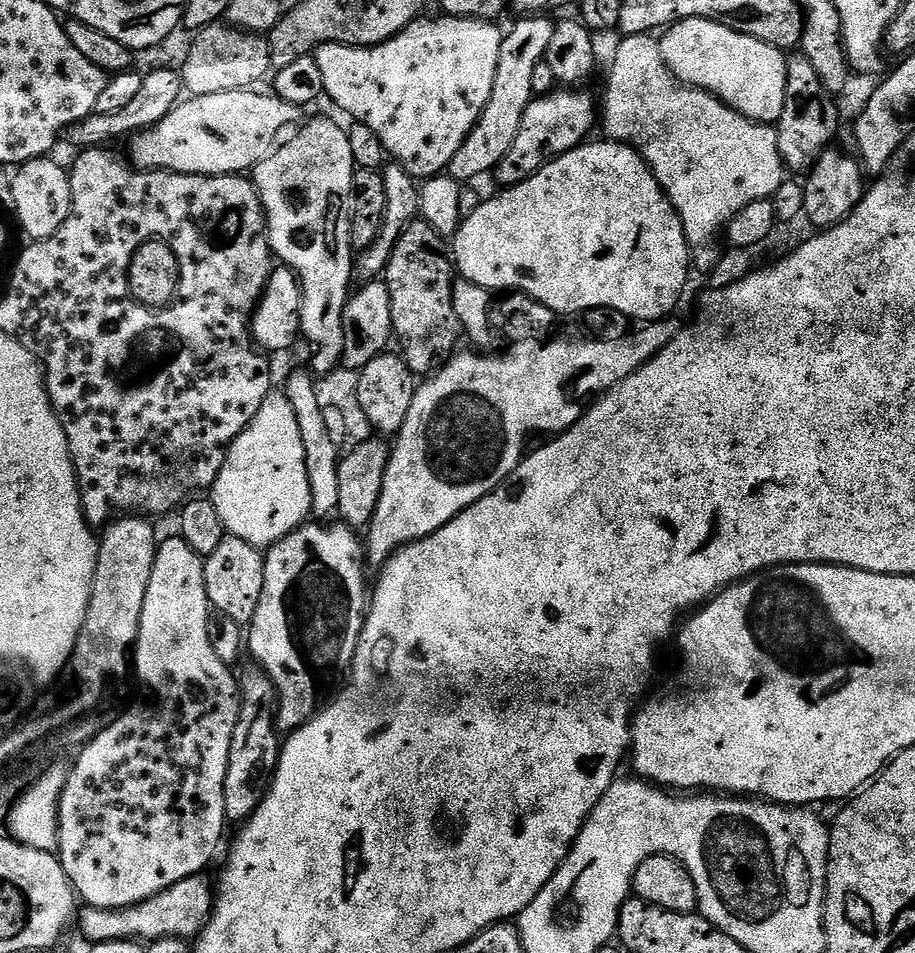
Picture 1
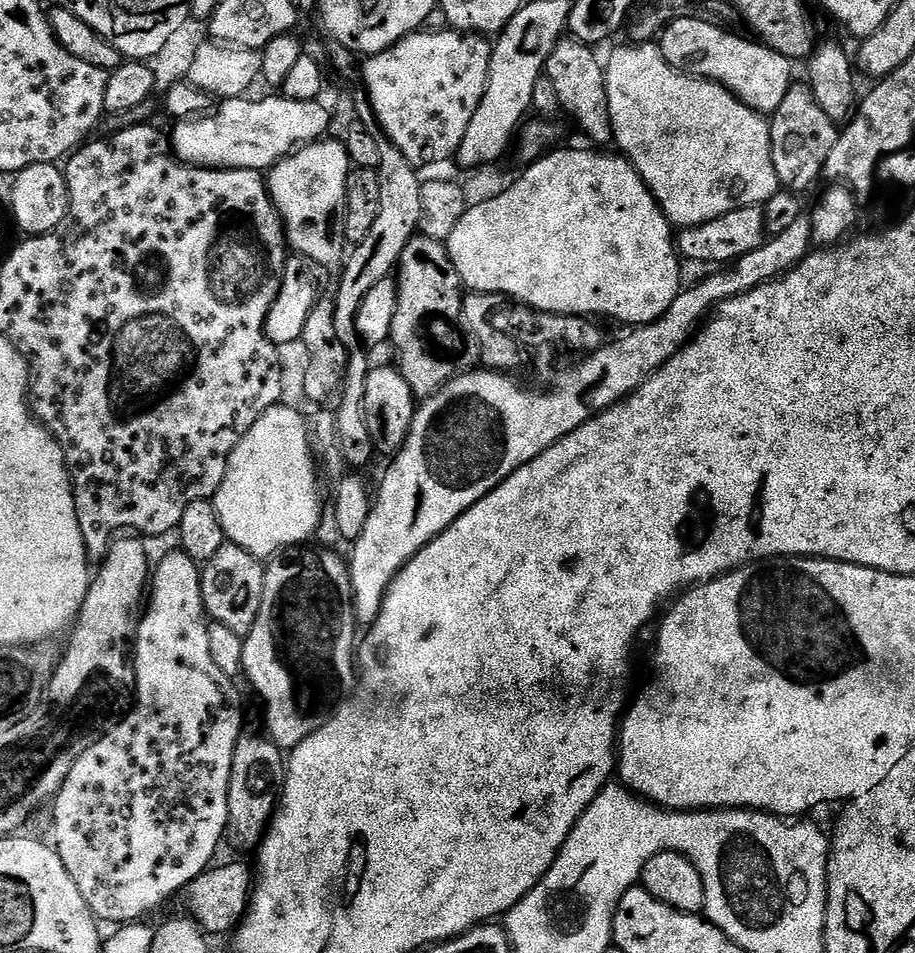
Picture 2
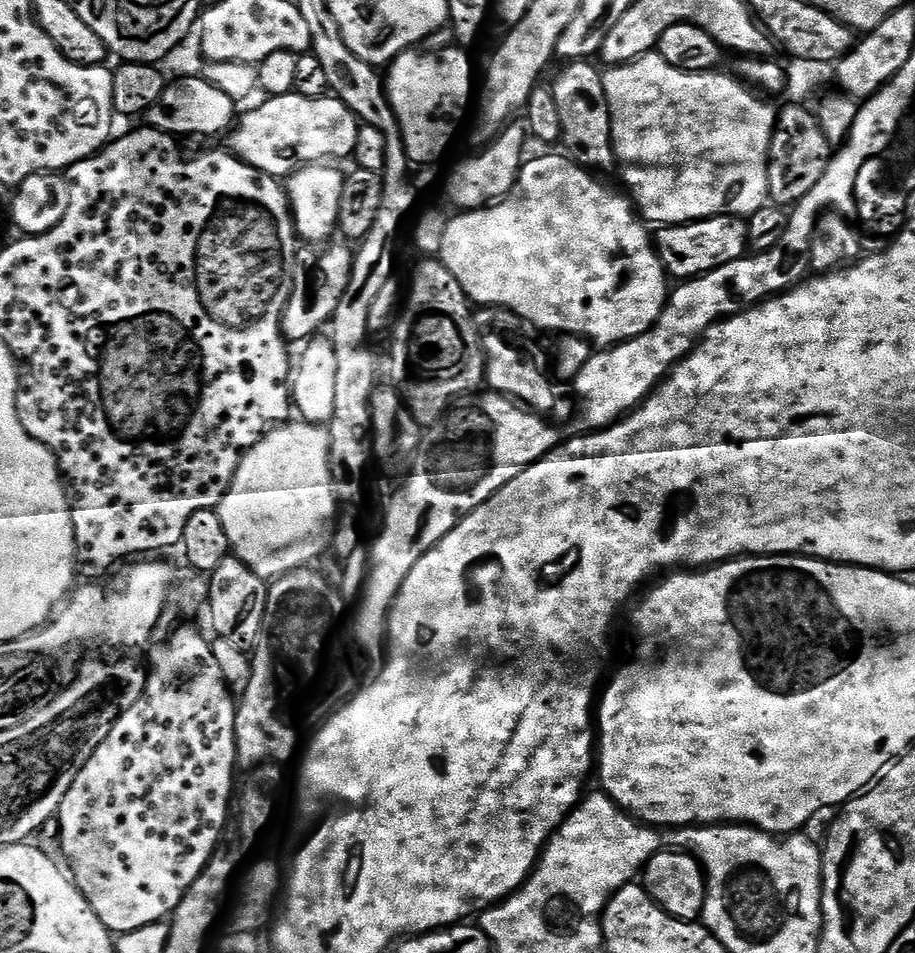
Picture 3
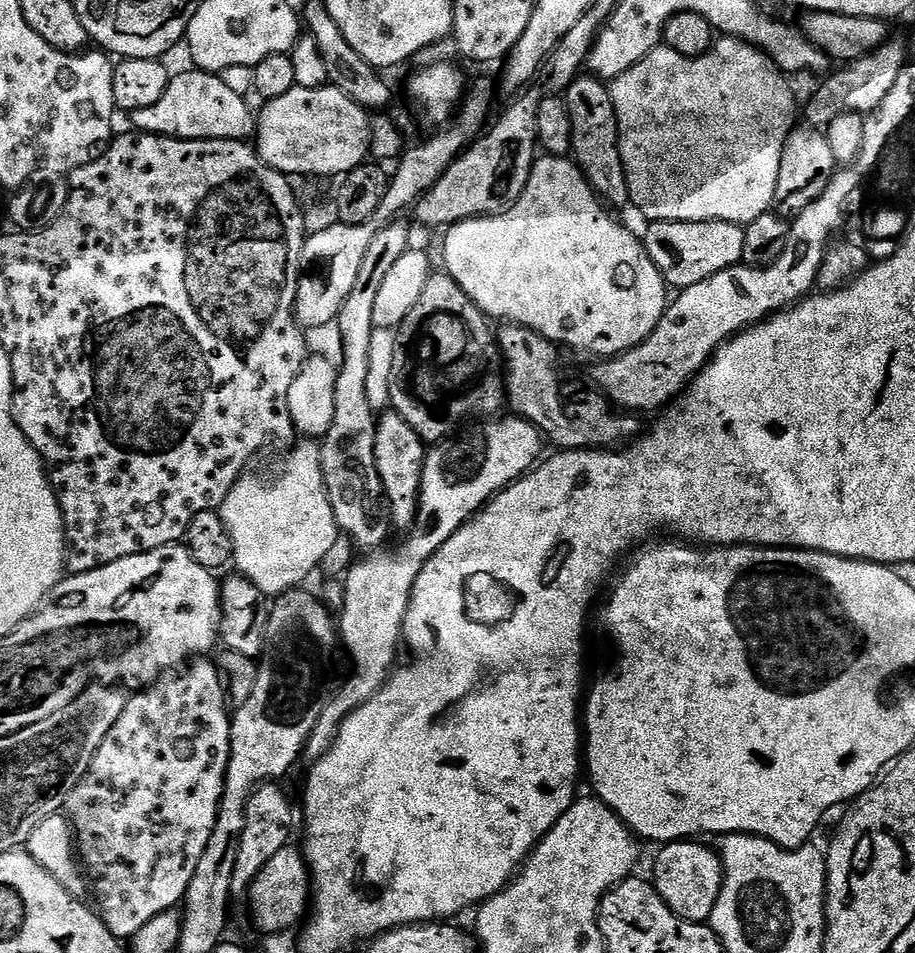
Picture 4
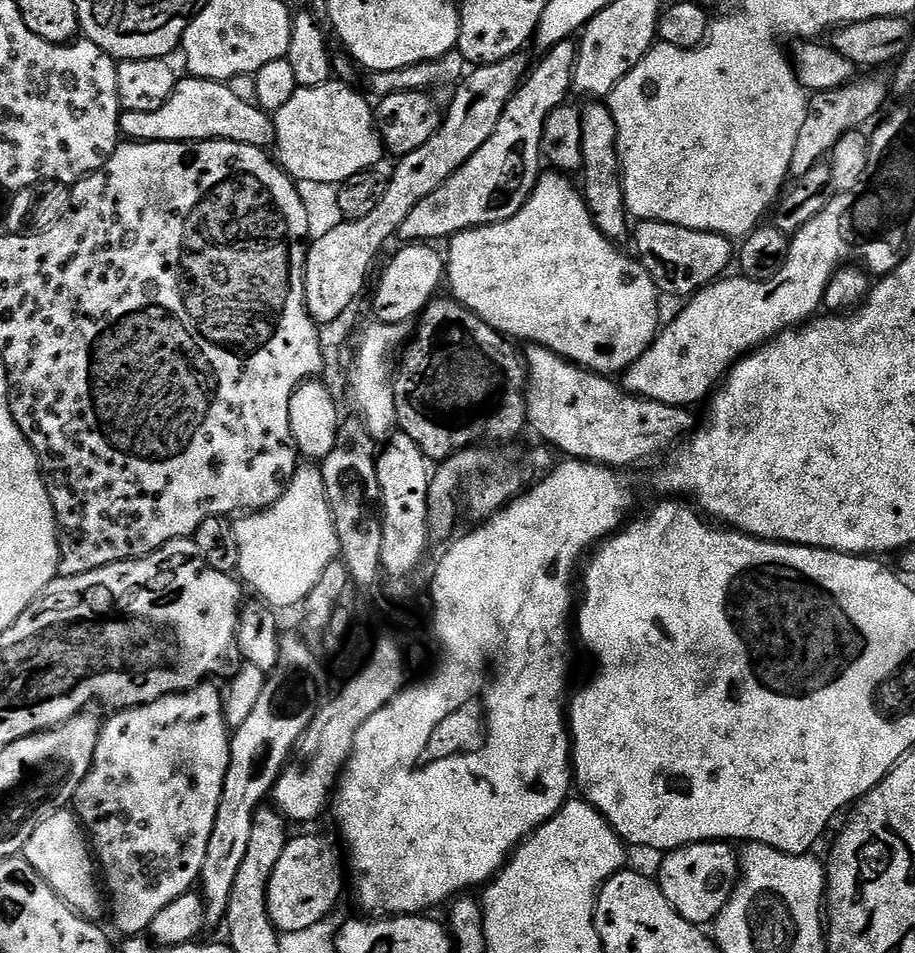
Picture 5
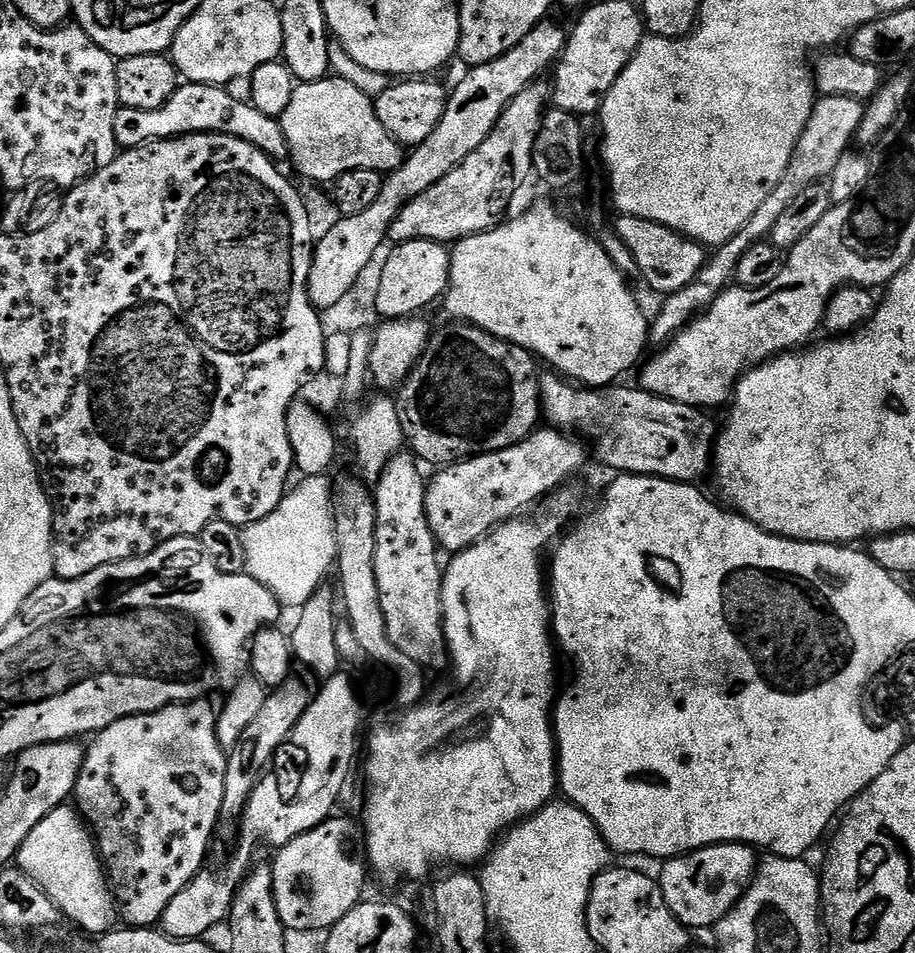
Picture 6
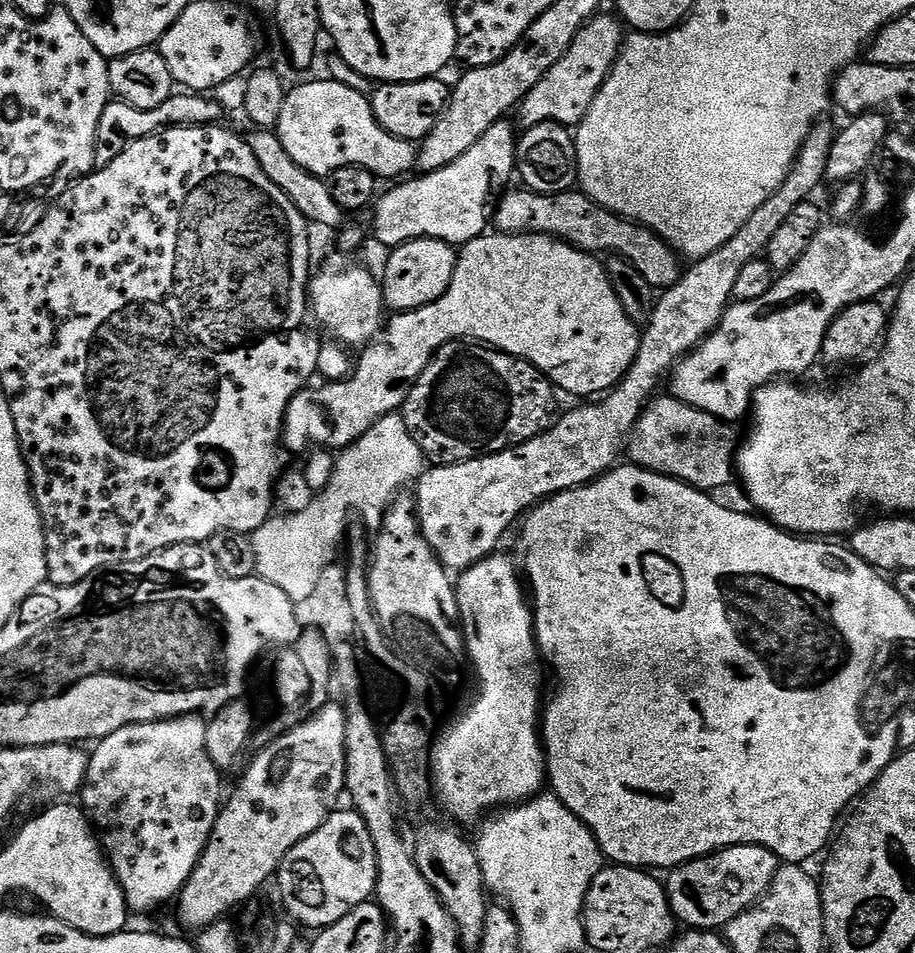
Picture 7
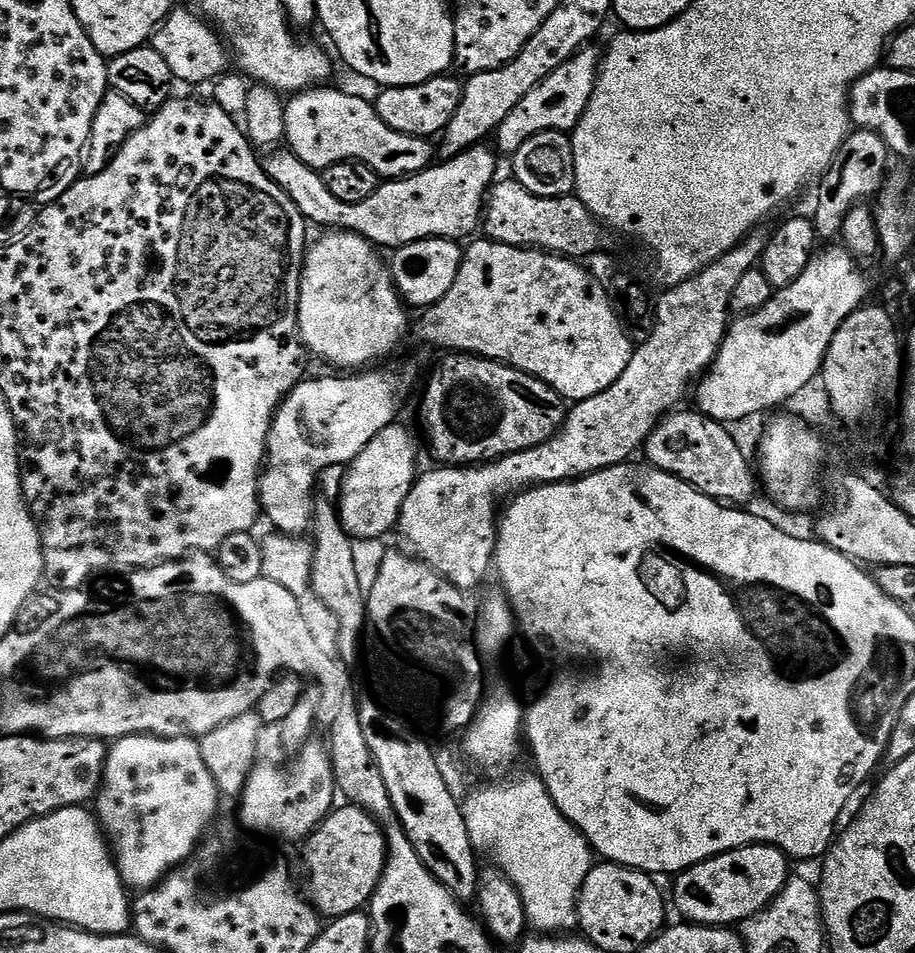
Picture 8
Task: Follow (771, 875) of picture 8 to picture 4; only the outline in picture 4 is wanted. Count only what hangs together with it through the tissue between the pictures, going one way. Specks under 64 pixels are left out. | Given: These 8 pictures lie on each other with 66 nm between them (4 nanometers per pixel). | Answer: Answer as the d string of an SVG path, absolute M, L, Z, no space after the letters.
M691 839L665 844L659 849L652 864L651 883L655 884L660 897L683 920L695 924L707 921L718 902L718 894L724 885L724 867L720 853L715 847L707 848L707 843L693 842Z

